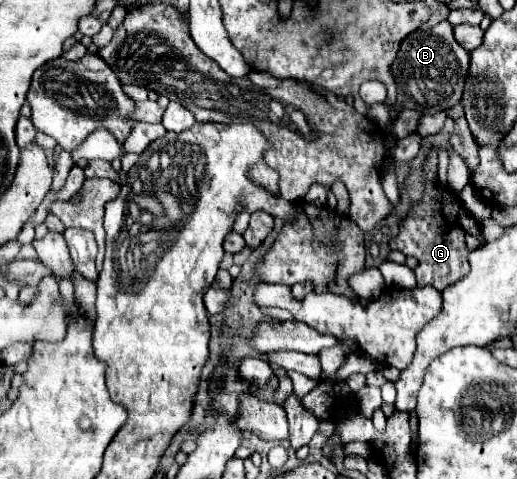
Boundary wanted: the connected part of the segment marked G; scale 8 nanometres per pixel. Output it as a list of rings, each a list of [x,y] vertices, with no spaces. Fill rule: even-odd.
[[[436,152],[430,154],[426,162],[426,174],[428,174],[428,184],[426,184],[426,194],[424,200],[412,208],[408,214],[406,222],[400,228],[400,234],[396,238],[390,238],[390,248],[400,250],[406,256],[416,256],[418,258],[418,268],[414,270],[418,286],[434,286],[438,292],[444,288],[456,284],[466,276],[470,270],[468,266],[468,250],[474,250],[484,244],[484,236],[480,232],[478,220],[466,212],[462,206],[460,198],[452,190],[444,190],[436,178],[436,164],[438,156]],[[470,242],[470,246],[466,244]]]

